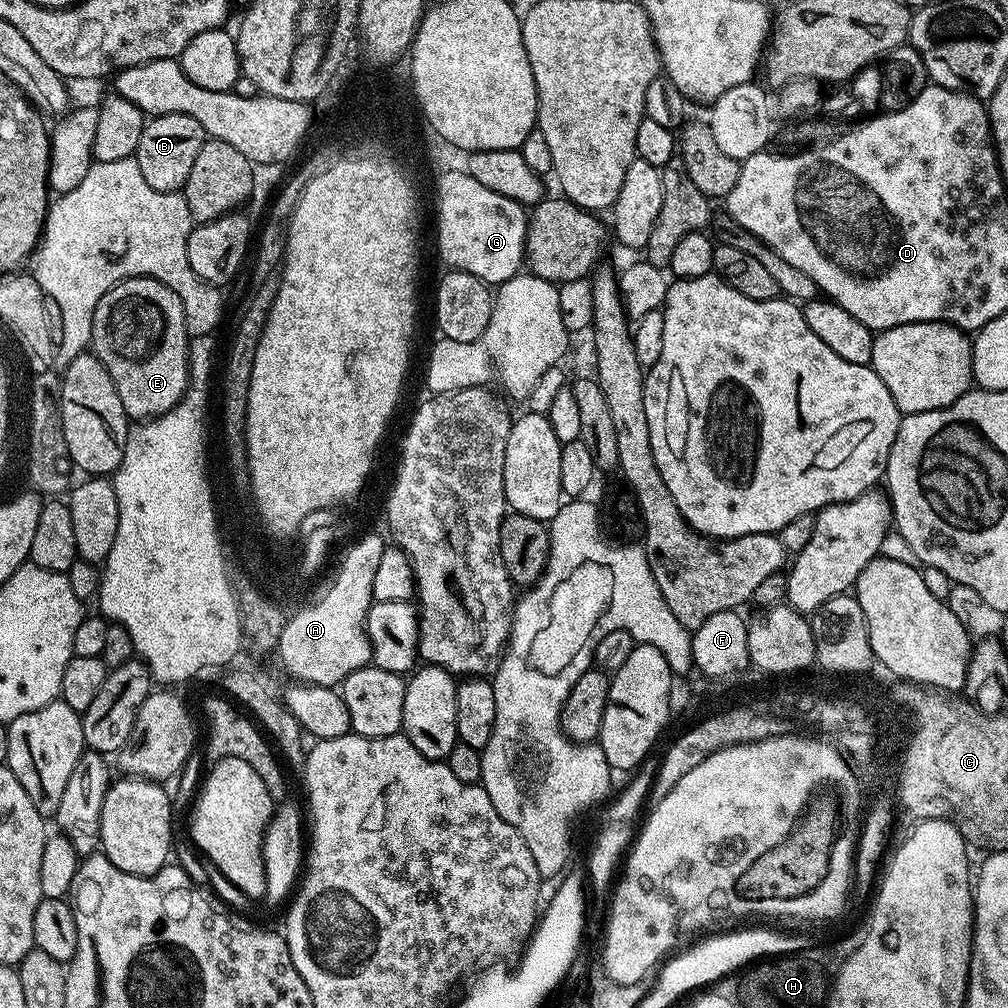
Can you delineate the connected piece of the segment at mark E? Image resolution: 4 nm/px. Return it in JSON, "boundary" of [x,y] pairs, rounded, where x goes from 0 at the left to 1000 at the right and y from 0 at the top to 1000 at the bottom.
{"boundary":[[[124,278],[110,286],[97,300],[91,320],[90,348],[105,363],[131,419],[165,411],[187,386],[187,350],[171,349],[166,341],[166,325],[171,321],[170,312],[163,310],[167,302],[163,298],[151,299],[146,284],[143,280]]]}

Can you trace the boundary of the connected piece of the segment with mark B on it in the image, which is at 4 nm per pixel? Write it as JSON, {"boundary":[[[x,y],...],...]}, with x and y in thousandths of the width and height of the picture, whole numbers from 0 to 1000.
{"boundary":[[[188,113],[150,116],[141,129],[141,137],[137,137],[133,156],[137,161],[137,169],[141,169],[141,177],[145,177],[145,182],[158,190],[179,190],[185,177],[188,177],[188,169],[192,169],[192,160],[196,157],[196,149],[200,149],[203,138],[200,125],[196,125]]]}

